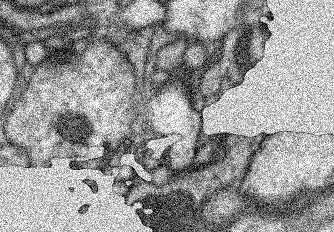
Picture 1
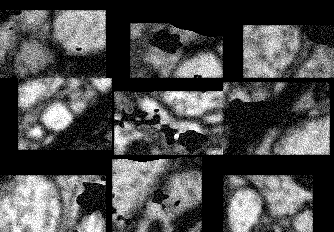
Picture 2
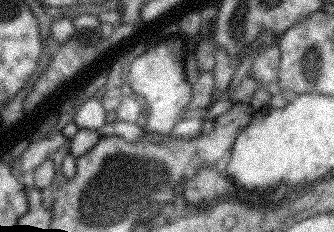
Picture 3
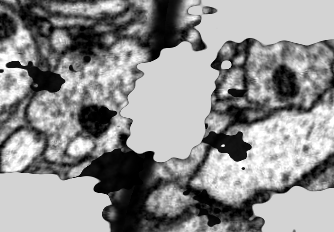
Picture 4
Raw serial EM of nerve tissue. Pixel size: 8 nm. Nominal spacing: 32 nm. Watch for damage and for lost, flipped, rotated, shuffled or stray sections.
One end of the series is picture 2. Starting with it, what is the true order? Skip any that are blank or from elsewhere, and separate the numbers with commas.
2, 3, 1, 4

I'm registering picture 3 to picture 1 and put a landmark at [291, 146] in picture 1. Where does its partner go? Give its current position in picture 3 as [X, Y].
[276, 135]

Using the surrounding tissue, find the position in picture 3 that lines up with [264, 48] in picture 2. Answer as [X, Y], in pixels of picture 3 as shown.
[3, 51]

